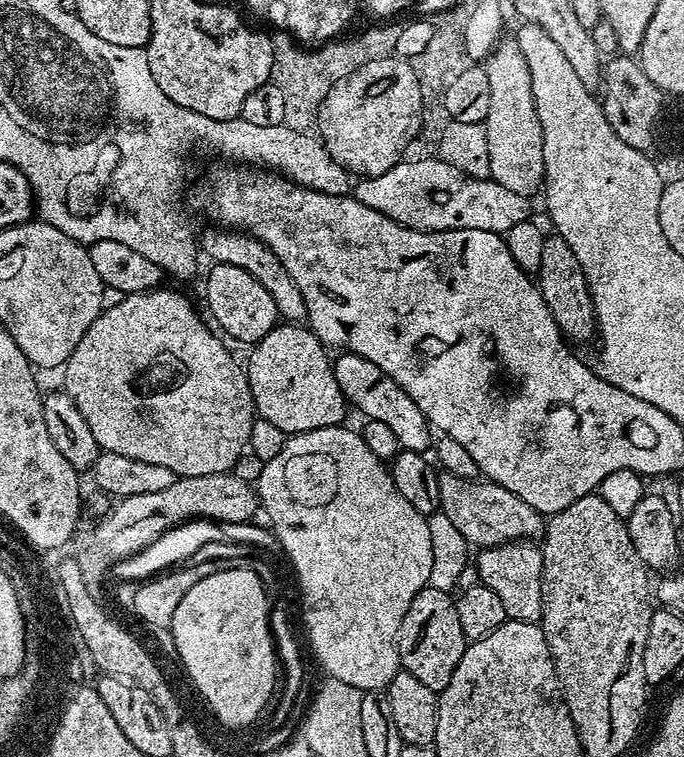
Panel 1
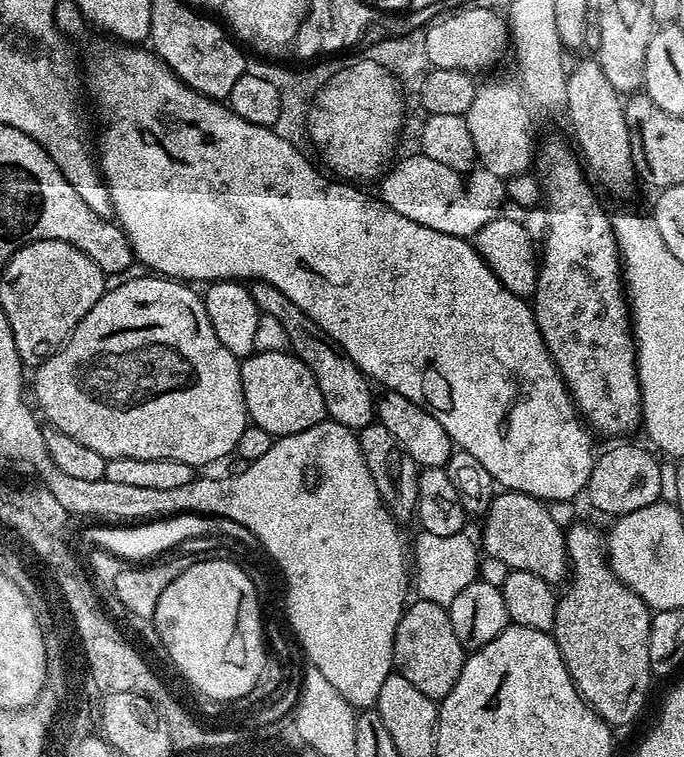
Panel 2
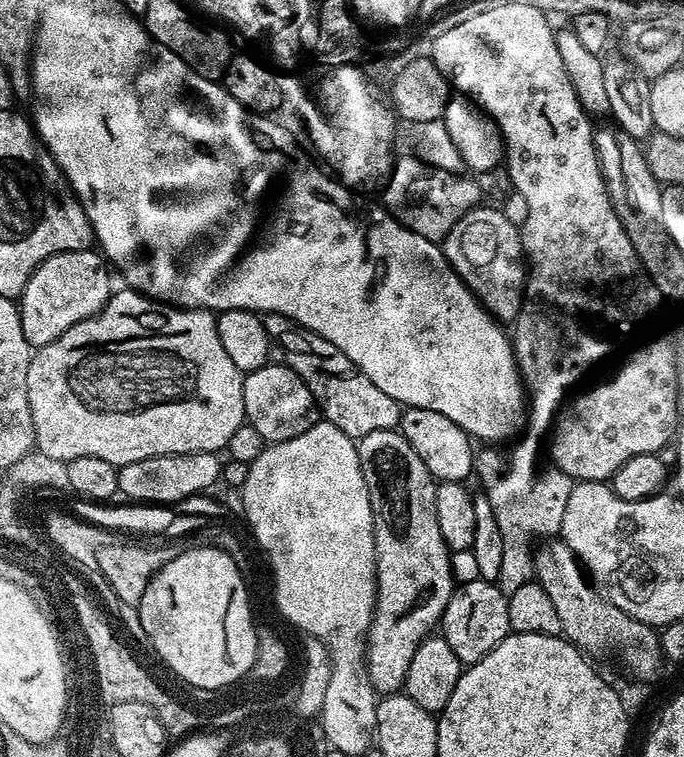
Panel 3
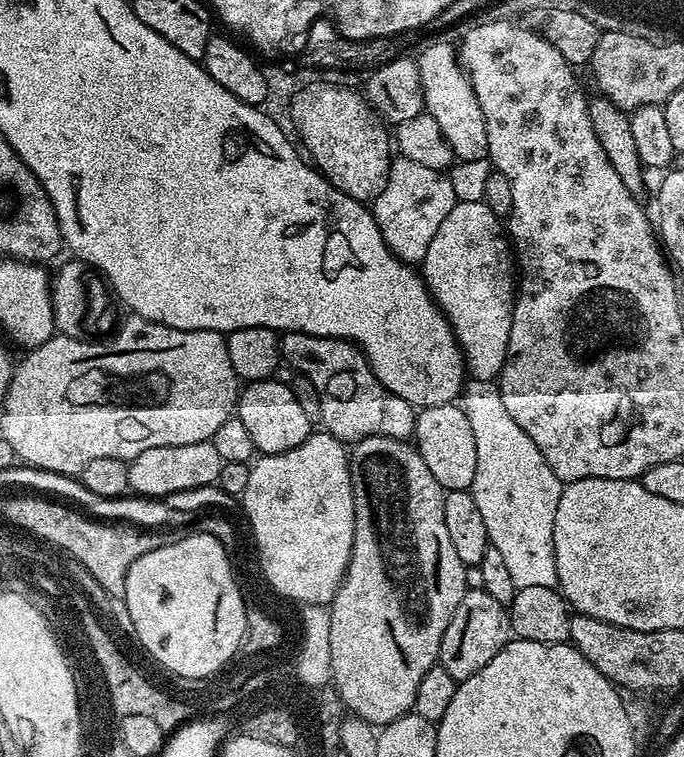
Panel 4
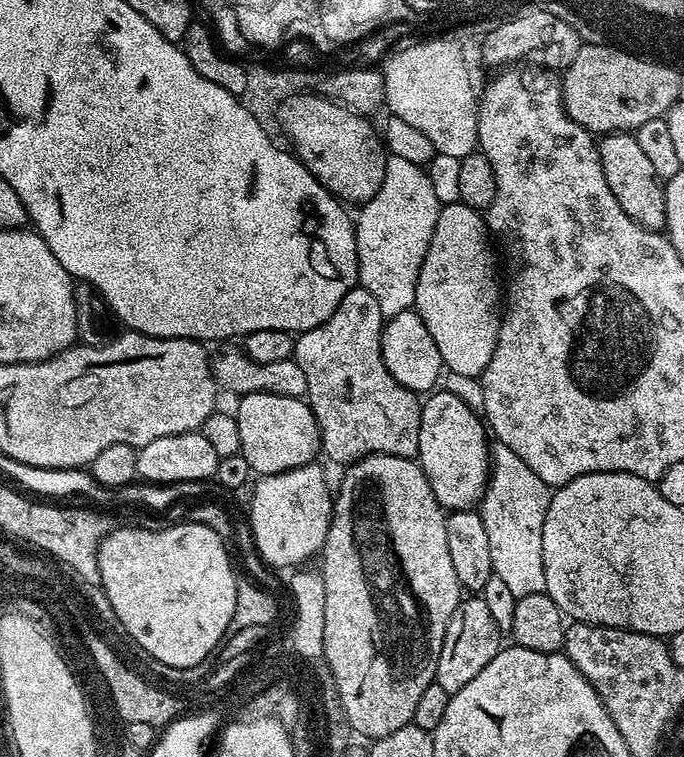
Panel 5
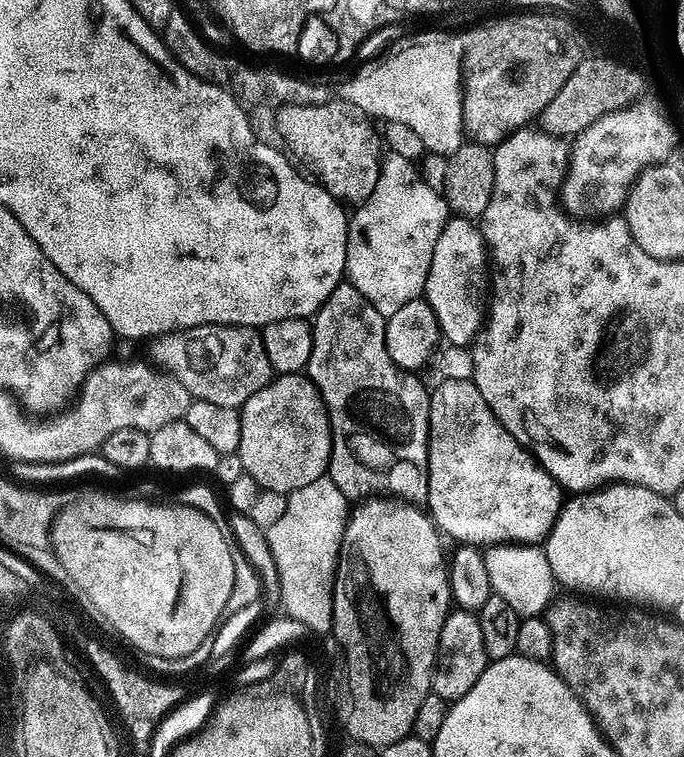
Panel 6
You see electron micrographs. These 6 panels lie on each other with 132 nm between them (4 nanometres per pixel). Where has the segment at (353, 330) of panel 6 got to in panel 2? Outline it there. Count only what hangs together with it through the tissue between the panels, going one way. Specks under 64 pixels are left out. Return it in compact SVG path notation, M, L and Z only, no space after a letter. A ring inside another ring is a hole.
M258 280L251 285L250 291L261 313L267 319L269 316L270 319L280 323L280 328L288 339L287 347L292 355L297 356L306 366L310 366L318 382L318 390L322 390L327 419L353 430L361 430L373 423L373 385L365 376L364 371L346 353L342 352L333 340L328 339L313 320L306 318L306 314L302 314L302 310L298 310L298 306L294 306L294 302L290 302L290 298L282 294L282 290L274 290L274 286Z

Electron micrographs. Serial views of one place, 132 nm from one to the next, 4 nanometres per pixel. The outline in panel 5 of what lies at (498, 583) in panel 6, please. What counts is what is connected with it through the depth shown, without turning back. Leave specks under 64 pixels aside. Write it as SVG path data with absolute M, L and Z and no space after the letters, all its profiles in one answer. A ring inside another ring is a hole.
M499 442L490 448L490 475L484 498L478 505L486 534L490 537L490 562L495 576L506 582L510 594L517 598L538 594L546 586L546 570L542 566L542 526L552 501L549 488L514 450Z

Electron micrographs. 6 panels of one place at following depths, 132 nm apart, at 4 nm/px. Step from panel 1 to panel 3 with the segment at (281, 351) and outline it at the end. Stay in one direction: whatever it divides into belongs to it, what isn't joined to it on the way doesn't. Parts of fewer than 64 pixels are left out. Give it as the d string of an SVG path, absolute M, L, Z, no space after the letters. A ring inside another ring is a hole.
M269 362L258 370L244 376L244 419L268 444L286 442L290 438L298 438L298 434L306 434L310 426L318 419L316 399L310 394L306 382L294 374L283 362Z

